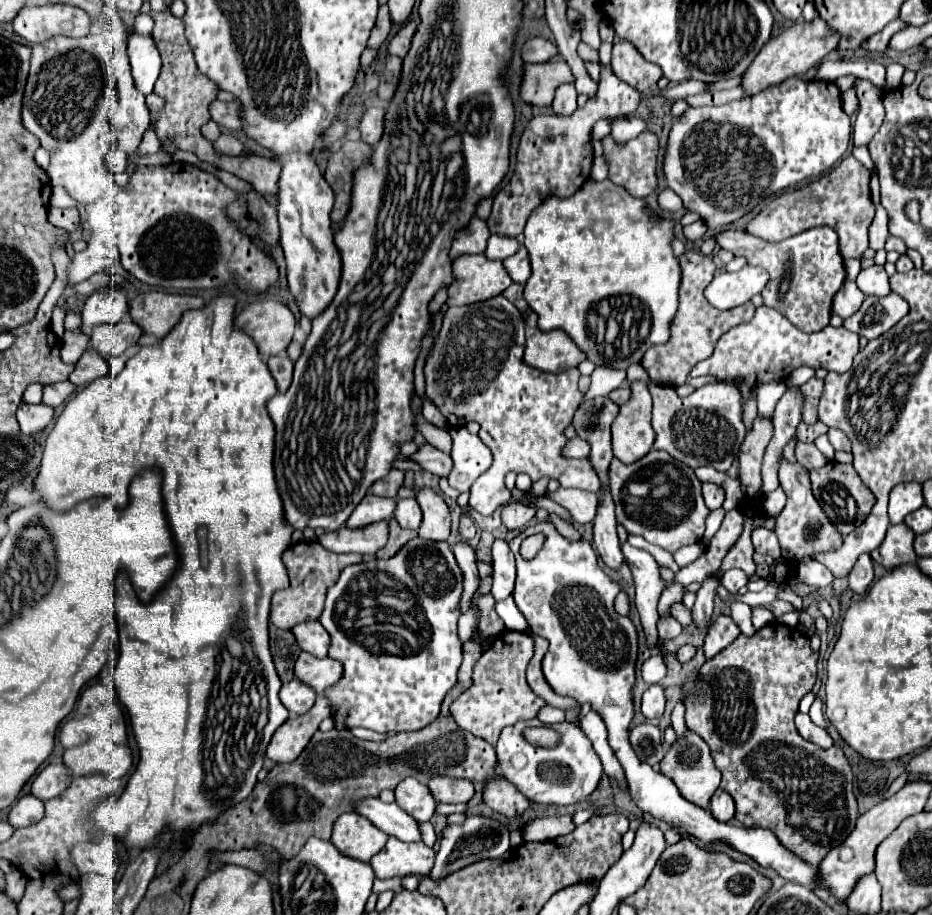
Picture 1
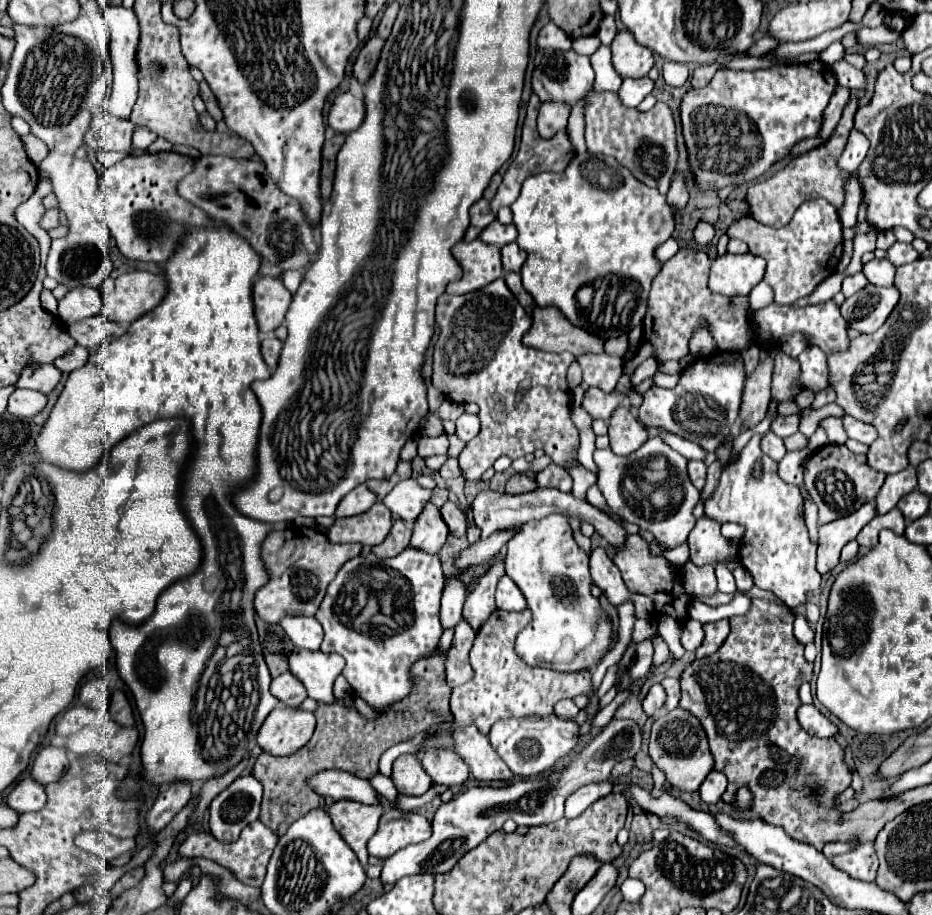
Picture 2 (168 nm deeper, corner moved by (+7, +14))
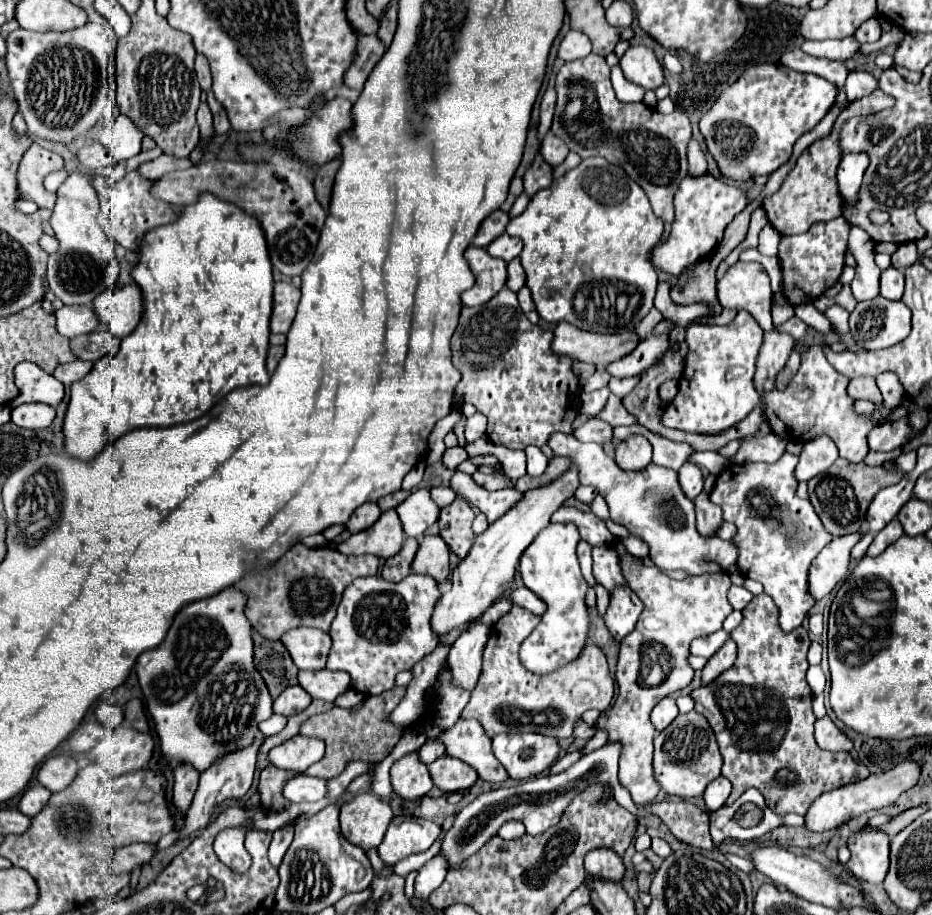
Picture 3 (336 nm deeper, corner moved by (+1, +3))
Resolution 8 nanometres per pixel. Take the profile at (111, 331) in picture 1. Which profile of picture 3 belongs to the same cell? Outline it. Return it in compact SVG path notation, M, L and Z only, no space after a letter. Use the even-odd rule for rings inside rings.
M93 331L73 337L71 351L81 361L97 361L101 355L115 355L119 351L119 339L111 331Z

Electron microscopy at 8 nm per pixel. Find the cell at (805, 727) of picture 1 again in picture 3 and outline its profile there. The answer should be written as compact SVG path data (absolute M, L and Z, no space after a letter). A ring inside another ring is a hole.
M829 717L815 721L815 741L825 751L851 751L853 743L845 733L841 733Z

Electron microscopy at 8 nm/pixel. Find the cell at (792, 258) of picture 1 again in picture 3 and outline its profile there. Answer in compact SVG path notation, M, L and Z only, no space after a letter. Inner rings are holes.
M837 217L831 221L813 223L811 229L801 235L791 235L781 239L777 257L783 275L783 295L793 307L821 297L829 287L837 283L845 267L849 229L851 229L849 221L845 217Z

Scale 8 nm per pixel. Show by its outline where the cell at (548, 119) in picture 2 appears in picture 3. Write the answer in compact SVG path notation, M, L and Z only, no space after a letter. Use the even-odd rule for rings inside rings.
M549 131L545 135L543 143L541 143L541 155L543 155L543 159L547 163L551 163L551 165L559 165L559 163L563 163L567 153L569 153L569 147L565 145L565 141Z

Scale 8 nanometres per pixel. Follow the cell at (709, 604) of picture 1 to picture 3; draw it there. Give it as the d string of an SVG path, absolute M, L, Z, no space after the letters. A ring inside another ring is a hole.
M701 493L699 499L695 499L695 511L697 511L697 531L703 537L717 535L723 523L723 511L715 507L705 493Z

